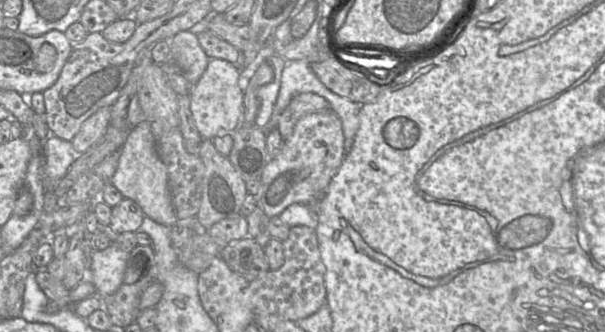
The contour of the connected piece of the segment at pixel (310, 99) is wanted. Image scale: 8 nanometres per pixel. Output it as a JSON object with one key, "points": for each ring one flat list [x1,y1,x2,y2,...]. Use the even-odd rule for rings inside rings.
{"points":[[301,93,294,96,279,117,277,129,283,140,288,140,296,123,305,115,323,110,331,110,330,103,315,93]]}

